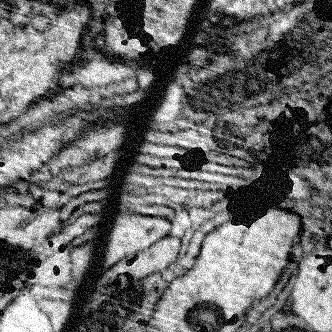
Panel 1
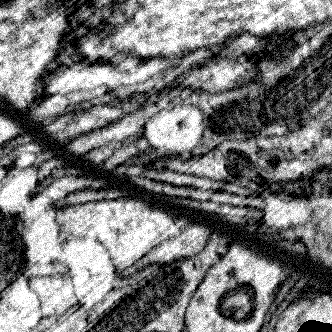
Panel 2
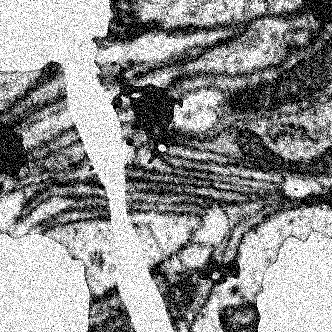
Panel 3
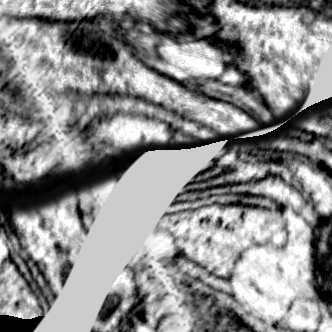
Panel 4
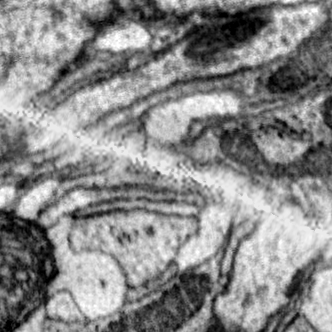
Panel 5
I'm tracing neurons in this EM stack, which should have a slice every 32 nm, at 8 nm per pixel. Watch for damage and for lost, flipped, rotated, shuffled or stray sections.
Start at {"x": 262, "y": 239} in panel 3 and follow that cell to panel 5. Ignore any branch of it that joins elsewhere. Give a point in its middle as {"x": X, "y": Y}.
{"x": 266, "y": 268}

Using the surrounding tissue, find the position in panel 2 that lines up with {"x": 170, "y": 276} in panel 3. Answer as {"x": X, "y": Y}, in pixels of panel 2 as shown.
{"x": 167, "y": 259}

